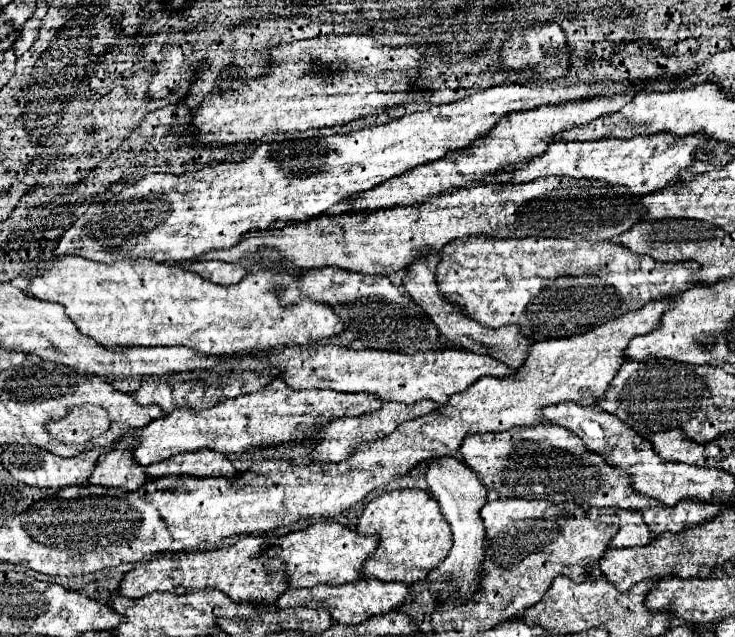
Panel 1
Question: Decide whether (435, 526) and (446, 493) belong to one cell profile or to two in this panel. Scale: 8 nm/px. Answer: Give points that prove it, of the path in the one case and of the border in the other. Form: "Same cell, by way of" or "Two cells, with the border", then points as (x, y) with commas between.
Two cells, with the border (450, 550), (453, 545), (453, 533), (450, 524), (445, 520), (438, 501), (434, 499), (434, 496), (431, 496), (428, 490)

